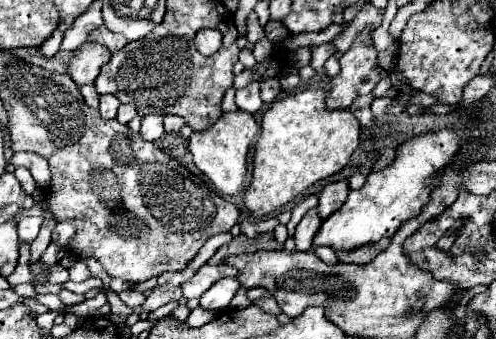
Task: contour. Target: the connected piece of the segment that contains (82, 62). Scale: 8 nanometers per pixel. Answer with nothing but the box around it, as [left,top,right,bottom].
[67,43,111,85]

